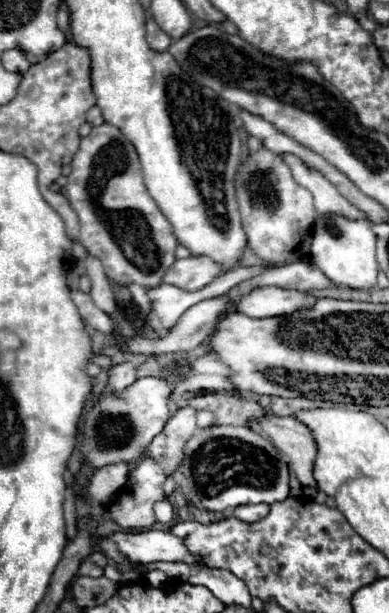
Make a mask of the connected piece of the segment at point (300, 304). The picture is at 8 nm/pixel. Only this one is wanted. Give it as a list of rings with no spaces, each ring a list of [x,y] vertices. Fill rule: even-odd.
[[[268,286],[268,288],[258,288],[248,296],[244,296],[238,304],[238,312],[250,318],[274,318],[274,316],[288,316],[298,310],[308,310],[314,304],[316,296],[308,292]]]

